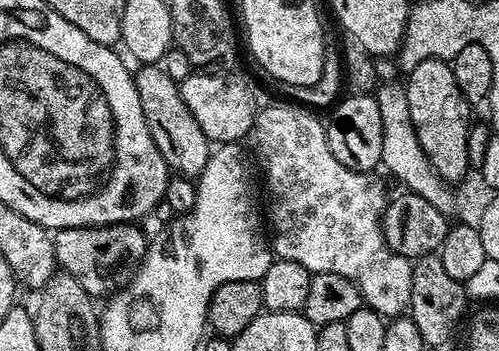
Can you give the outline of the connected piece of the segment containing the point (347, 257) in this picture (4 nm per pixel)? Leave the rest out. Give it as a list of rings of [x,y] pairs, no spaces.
[[[300,105],[291,106],[261,106],[250,132],[252,147],[264,162],[264,175],[268,178],[268,191],[272,194],[268,199],[268,211],[266,207],[266,219],[272,222],[270,246],[275,258],[298,261],[298,265],[313,273],[338,273],[360,290],[361,300],[379,315],[403,316],[410,301],[413,260],[391,251],[384,240],[382,220],[389,192],[384,192],[375,174],[346,169],[346,165],[330,153],[325,124],[319,123],[311,110]]]

